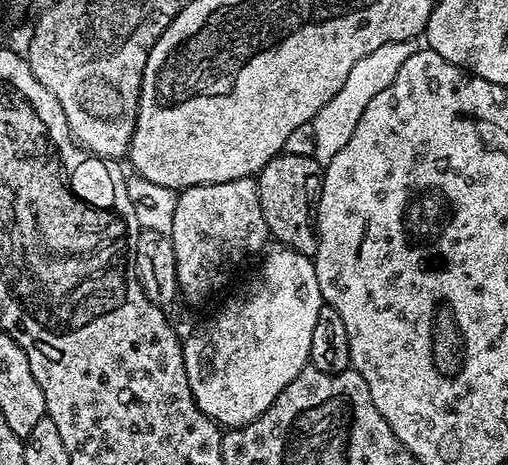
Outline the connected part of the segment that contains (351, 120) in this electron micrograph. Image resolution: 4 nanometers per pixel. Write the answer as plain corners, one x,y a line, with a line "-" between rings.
418,38
404,42
384,42
384,46
372,50
372,54
360,58
360,62
352,66
344,86
340,86
333,98
324,102
324,106
320,106
320,110
314,115
312,123
316,130
316,150
313,157
319,164
325,166
332,162
332,158
336,158
336,154
340,154
340,150
344,150
345,144
352,139
368,102
372,102
372,98
380,94
380,90
385,90
392,83
392,78
396,78
404,61
412,58
412,54
416,54
423,46
423,41

